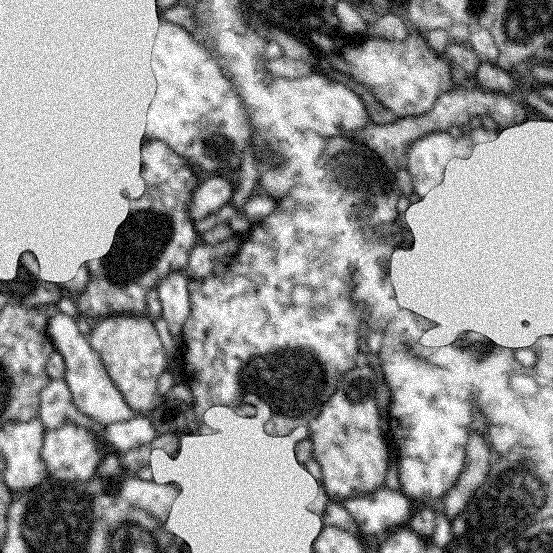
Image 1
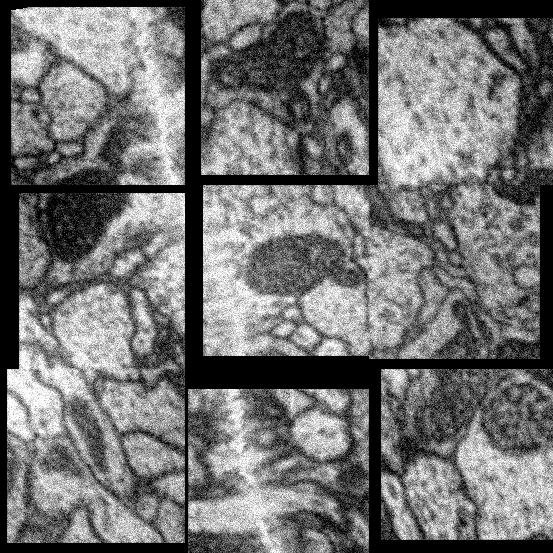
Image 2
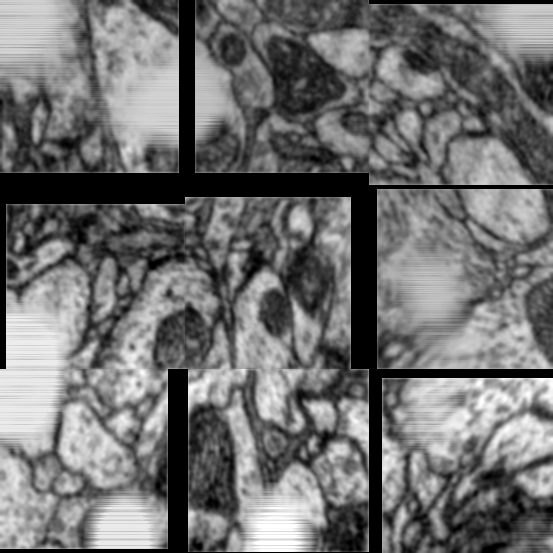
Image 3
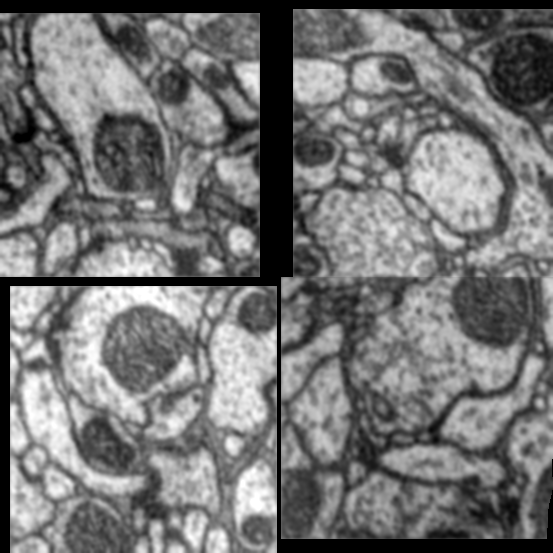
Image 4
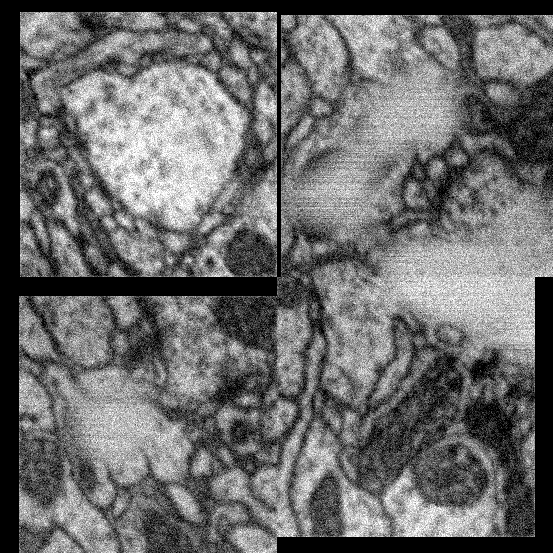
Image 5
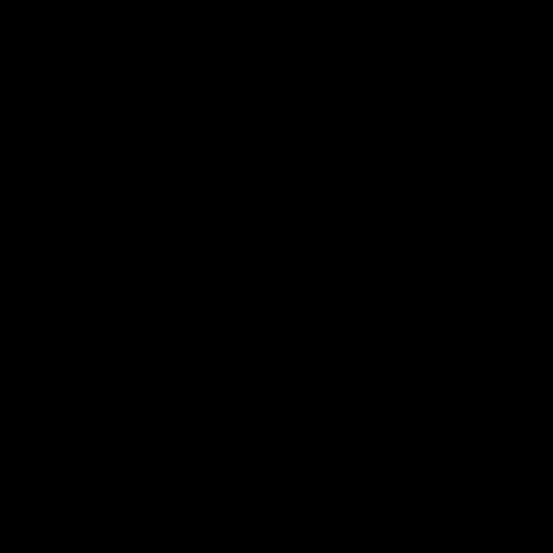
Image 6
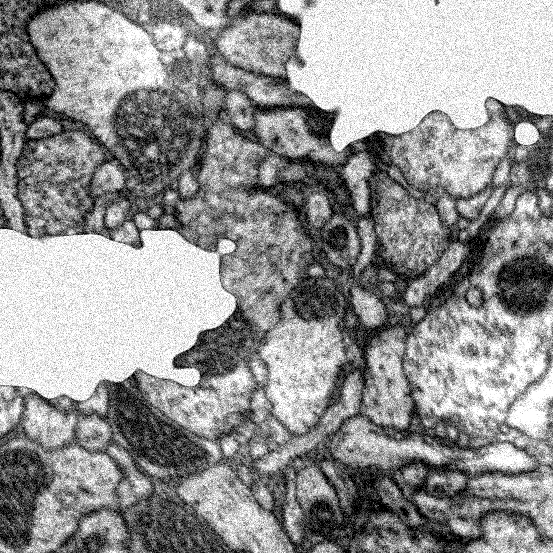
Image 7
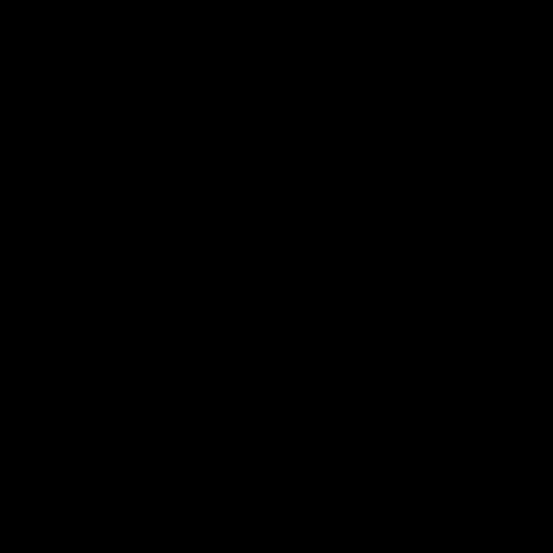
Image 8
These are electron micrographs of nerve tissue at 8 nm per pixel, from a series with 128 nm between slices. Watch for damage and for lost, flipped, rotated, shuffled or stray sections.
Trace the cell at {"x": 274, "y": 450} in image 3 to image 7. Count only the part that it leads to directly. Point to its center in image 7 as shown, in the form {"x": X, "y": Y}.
{"x": 282, "y": 435}

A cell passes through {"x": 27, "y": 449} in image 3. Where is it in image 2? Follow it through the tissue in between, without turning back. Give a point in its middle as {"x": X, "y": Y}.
{"x": 45, "y": 403}

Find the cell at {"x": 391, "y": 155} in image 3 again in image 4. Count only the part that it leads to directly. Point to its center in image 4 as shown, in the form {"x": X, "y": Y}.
{"x": 357, "y": 158}

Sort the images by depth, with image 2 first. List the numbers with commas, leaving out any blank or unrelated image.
2, 5, 1, 7, 4, 3

